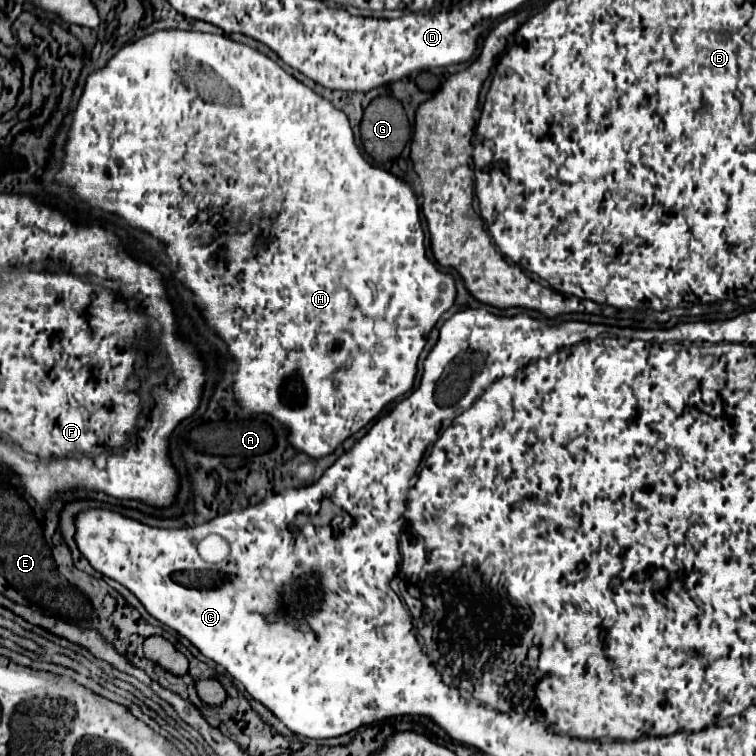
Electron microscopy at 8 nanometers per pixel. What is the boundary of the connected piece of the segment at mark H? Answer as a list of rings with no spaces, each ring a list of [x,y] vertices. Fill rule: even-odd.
[[[160,30],[150,36],[144,36],[138,42],[126,44],[108,62],[106,68],[94,72],[86,80],[82,98],[78,102],[78,108],[72,112],[72,118],[74,122],[68,132],[66,160],[64,168],[56,178],[56,184],[72,192],[76,200],[114,212],[122,216],[128,224],[150,232],[156,240],[166,244],[170,256],[181,255],[172,277],[193,292],[196,296],[195,303],[203,317],[232,350],[236,360],[234,398],[242,410],[250,414],[264,412],[274,416],[290,428],[290,442],[296,450],[312,458],[320,458],[333,453],[347,438],[360,428],[364,428],[368,422],[372,422],[392,400],[412,390],[418,356],[426,346],[426,334],[434,328],[438,318],[454,304],[456,286],[454,278],[448,272],[438,270],[436,264],[432,264],[426,258],[424,230],[414,190],[404,180],[396,178],[394,174],[378,166],[374,168],[364,160],[364,156],[360,156],[360,150],[354,144],[352,128],[342,110],[338,110],[331,102],[306,88],[288,72],[284,72],[268,56],[246,44],[238,44],[224,36],[204,32]],[[254,176],[262,180],[264,188],[258,186]],[[286,184],[304,184],[306,190],[292,192],[286,190]],[[252,188],[260,192],[264,190],[262,196],[268,198],[274,192],[274,196],[278,198],[268,204],[254,204]]]

